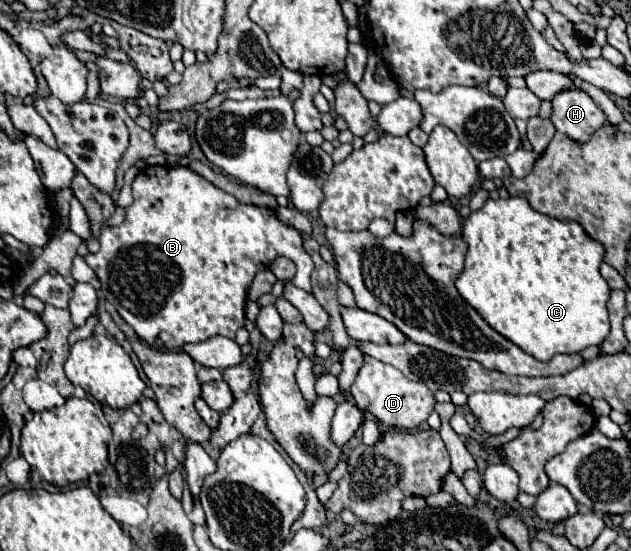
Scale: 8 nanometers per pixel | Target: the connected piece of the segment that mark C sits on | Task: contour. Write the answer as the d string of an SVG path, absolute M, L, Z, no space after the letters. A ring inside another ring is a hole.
M508 197L508 199L488 199L484 203L482 209L474 211L462 225L462 239L466 241L468 245L468 251L466 251L466 263L464 263L464 271L460 273L460 277L456 279L456 289L458 293L464 297L464 301L474 307L480 317L494 329L498 331L502 337L506 337L508 341L512 341L514 345L518 345L524 353L536 357L538 361L550 361L556 353L580 353L582 349L590 347L590 345L600 345L608 333L610 333L610 323L608 323L608 311L606 311L606 303L608 303L608 297L610 297L610 287L608 283L604 281L604 277L600 275L600 263L604 261L604 247L590 239L584 229L580 227L580 223L576 221L570 221L570 223L564 223L564 221L558 221L554 217L548 217L544 213L538 213L530 207L530 203L524 199L524 197Z

